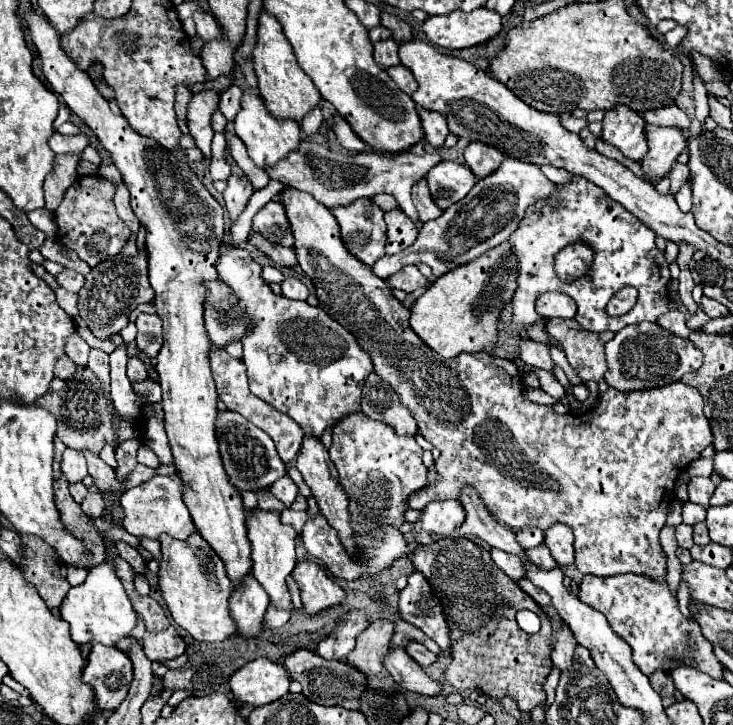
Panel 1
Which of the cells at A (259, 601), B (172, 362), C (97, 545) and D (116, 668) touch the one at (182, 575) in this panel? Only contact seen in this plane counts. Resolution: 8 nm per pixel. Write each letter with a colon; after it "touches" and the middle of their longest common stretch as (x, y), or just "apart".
A: touches (229, 610)
B: touches (218, 555)
C: apart
D: apart

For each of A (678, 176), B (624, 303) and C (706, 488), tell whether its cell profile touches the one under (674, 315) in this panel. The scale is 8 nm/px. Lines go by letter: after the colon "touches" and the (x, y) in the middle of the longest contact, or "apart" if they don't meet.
A: apart
B: apart
C: apart

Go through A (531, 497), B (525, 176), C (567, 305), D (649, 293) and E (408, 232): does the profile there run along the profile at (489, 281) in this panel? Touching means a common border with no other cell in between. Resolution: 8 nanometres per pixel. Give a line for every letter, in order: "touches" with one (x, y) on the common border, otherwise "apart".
A: touches (435, 350)
B: touches (471, 260)
C: apart
D: touches (517, 270)
E: apart

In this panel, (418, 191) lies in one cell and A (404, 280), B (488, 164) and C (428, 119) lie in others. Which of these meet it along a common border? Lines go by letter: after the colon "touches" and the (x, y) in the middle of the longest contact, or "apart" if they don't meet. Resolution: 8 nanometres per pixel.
A: apart
B: apart
C: apart

